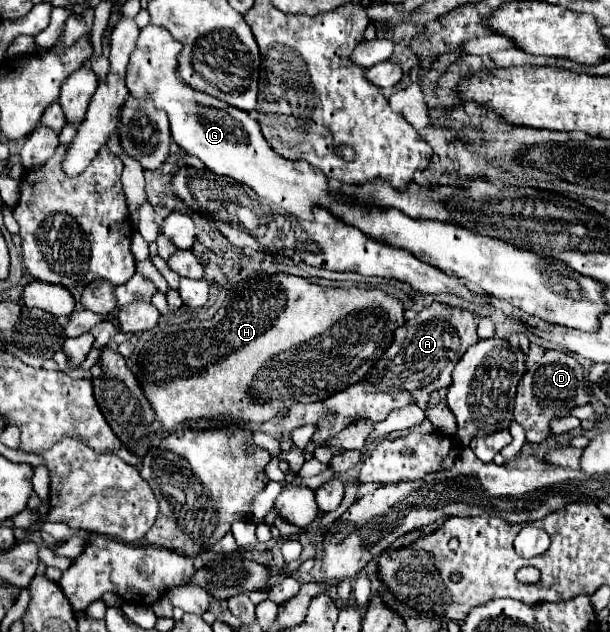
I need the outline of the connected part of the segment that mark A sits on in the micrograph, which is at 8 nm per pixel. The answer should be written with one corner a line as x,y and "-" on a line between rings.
433,301
415,319
407,321
405,327
395,331
395,339
387,353
373,365
363,381
351,385
343,393
335,393
327,401
309,405
291,405
283,419
283,431
291,431
305,423
317,423
319,431
311,437
315,445
323,445
331,435
339,433
347,425
359,419
371,419
373,423
383,421
389,411
417,403
427,407
427,397
433,391
447,389
451,385
451,371
463,357
469,345
477,343
477,317
471,311

